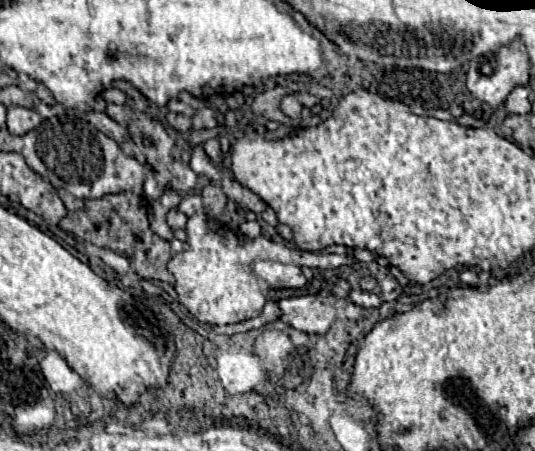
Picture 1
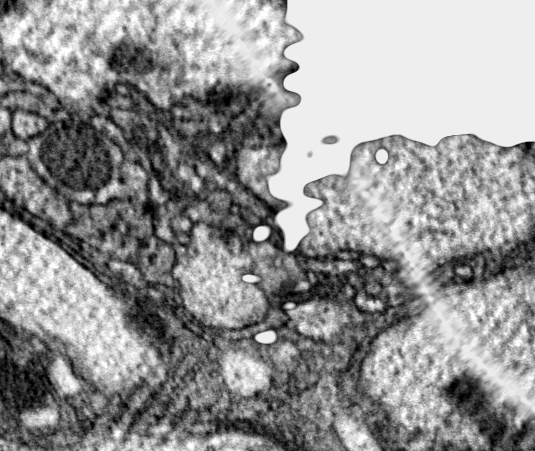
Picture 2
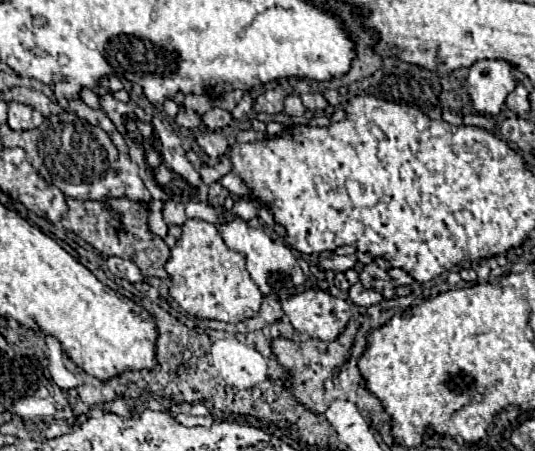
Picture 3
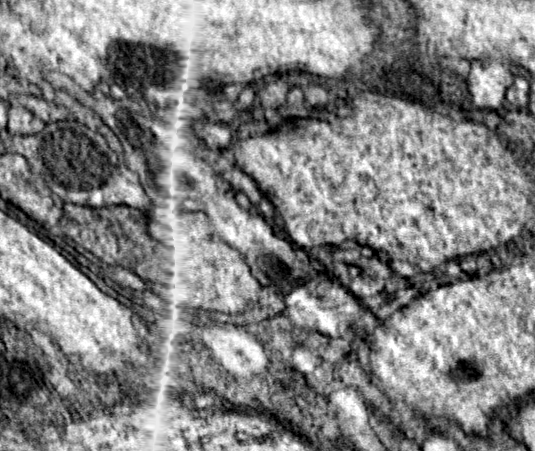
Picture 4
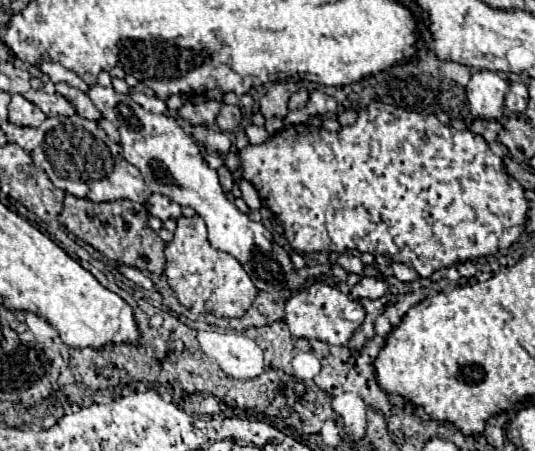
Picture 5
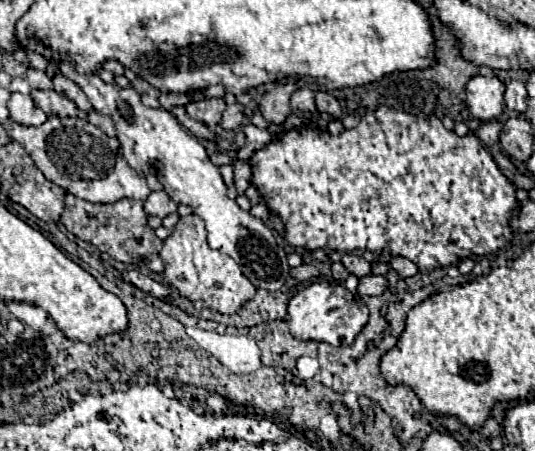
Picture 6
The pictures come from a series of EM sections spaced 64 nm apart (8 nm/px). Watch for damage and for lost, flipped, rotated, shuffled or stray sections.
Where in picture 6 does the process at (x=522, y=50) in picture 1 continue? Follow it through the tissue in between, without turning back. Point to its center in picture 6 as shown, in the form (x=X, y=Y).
(x=486, y=93)

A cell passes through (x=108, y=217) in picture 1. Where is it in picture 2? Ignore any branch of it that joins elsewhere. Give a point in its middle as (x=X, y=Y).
(x=124, y=229)

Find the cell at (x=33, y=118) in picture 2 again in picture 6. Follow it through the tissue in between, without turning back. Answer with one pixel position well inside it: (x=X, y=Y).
(x=23, y=108)

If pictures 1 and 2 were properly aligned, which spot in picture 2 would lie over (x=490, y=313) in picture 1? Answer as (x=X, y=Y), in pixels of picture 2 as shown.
(x=485, y=308)

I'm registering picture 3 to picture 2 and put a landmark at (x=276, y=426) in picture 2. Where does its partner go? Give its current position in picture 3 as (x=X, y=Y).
(x=271, y=421)

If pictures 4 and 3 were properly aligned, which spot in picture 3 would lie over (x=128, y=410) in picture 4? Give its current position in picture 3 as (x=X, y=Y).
(x=128, y=403)

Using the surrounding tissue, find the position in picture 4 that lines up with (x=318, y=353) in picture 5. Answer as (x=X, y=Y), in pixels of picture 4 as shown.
(x=319, y=346)

